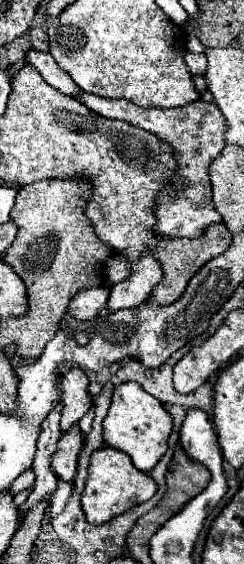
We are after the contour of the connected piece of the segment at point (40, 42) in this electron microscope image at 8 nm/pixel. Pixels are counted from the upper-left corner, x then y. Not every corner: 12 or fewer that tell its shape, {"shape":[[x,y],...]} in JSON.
{"shape":[[43,28],[29,32],[35,50],[49,52],[49,38]]}

